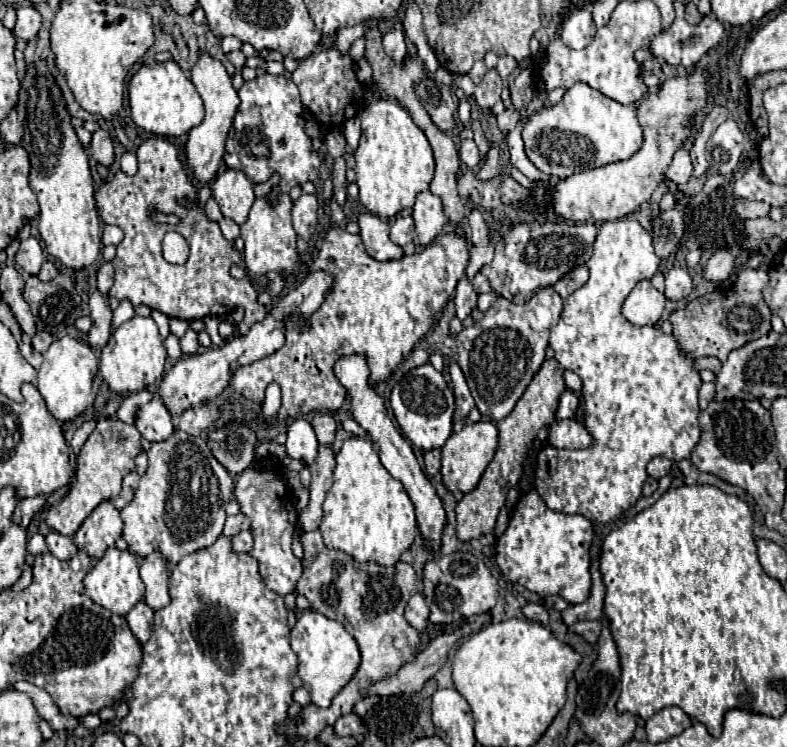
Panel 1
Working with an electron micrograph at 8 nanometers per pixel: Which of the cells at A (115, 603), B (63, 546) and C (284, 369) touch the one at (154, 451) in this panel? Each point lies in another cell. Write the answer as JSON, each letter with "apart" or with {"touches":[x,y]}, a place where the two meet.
{"A":{"touches":[133,553]},"B":"apart","C":"apart"}

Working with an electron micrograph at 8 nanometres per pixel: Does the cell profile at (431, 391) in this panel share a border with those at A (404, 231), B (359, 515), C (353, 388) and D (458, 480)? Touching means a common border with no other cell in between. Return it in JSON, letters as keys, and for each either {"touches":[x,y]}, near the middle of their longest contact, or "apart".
{"A":"apart","B":"apart","C":{"touches":[404,436]},"D":{"touches":[447,439]}}

